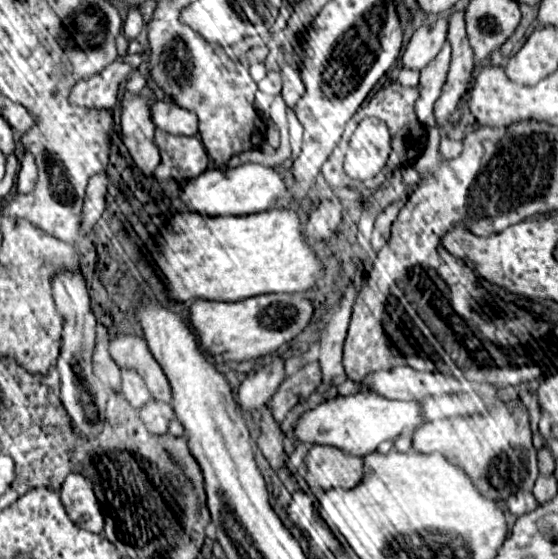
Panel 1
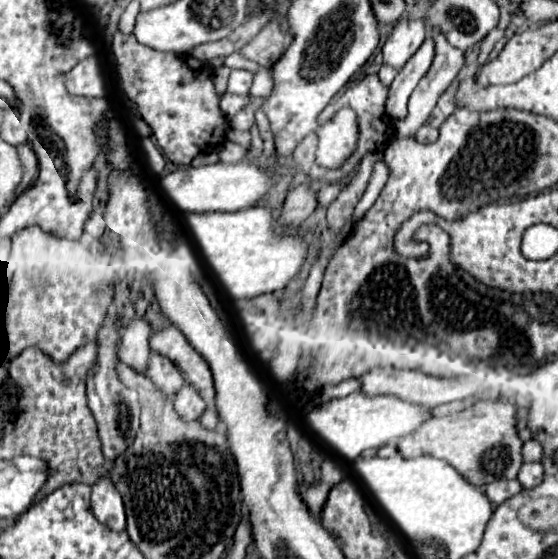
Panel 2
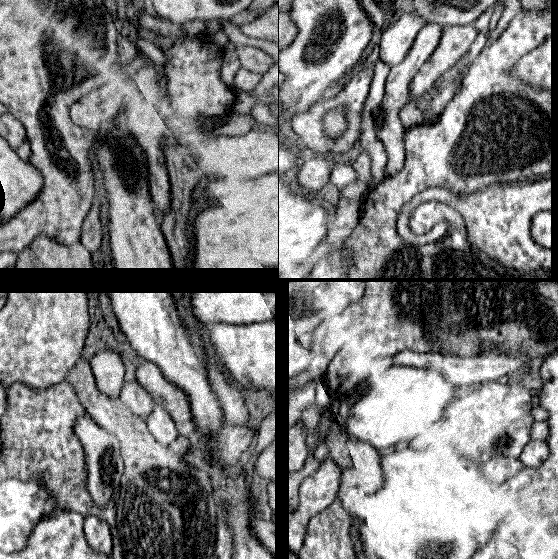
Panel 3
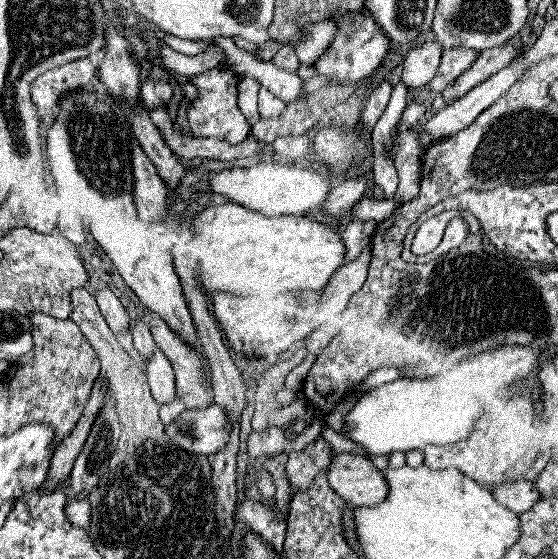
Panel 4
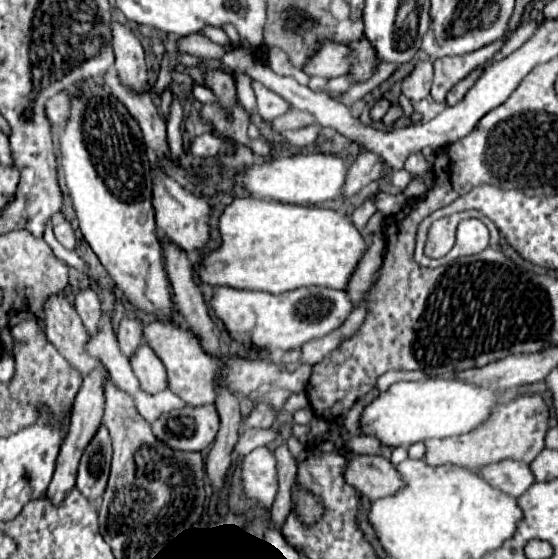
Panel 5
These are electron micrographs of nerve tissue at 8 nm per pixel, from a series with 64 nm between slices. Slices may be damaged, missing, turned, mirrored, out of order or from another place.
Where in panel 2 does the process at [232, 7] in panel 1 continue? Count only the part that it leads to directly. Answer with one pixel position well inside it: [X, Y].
[212, 11]

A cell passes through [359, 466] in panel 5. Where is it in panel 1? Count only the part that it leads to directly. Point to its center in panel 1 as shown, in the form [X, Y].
[328, 468]

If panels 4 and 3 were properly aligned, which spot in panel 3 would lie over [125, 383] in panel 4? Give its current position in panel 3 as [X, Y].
[120, 427]

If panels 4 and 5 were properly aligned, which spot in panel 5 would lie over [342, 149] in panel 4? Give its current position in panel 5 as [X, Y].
[345, 144]

